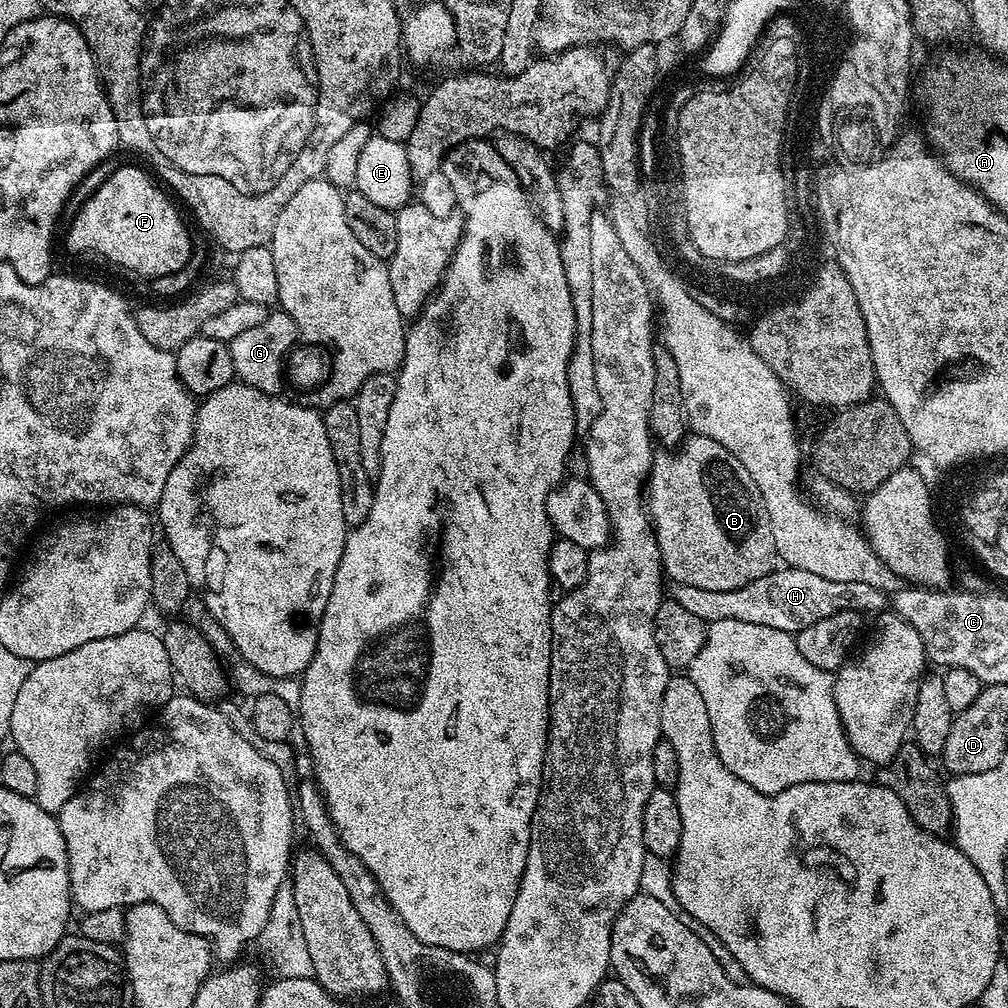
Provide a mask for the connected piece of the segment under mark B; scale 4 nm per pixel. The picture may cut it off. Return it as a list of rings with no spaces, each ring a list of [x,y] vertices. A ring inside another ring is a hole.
[[[692,434],[675,450],[660,450],[653,455],[646,507],[660,547],[663,571],[676,584],[698,586],[702,590],[738,590],[777,567],[774,530],[761,490],[750,470],[726,446],[710,438]]]

